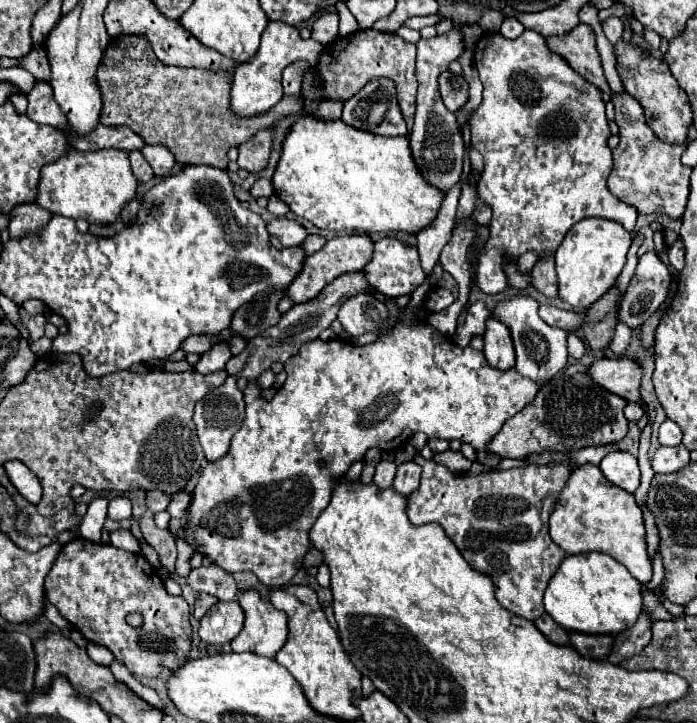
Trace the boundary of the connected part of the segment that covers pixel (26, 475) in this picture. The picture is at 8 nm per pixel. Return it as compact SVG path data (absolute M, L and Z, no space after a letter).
M10 460L4 464L8 478L12 480L12 484L18 488L18 492L32 504L38 504L42 498L42 486L40 480L36 478L36 474L32 470L28 470L26 464L18 462L18 460Z

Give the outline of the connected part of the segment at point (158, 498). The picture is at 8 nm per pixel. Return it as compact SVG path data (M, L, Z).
M150 490L150 492L146 492L146 506L148 506L148 510L152 510L152 512L166 510L168 502L170 502L170 496L164 494L164 492L160 492L160 490Z

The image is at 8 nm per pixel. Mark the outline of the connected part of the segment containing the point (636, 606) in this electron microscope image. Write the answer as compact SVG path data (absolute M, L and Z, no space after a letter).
M586 552L566 556L544 592L546 612L564 628L586 634L616 634L636 624L642 612L640 582L608 554Z

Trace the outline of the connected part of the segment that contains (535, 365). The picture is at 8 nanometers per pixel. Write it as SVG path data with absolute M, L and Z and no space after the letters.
M514 296L510 300L504 300L494 308L494 316L498 320L502 320L512 332L512 340L514 340L514 348L516 348L516 370L522 376L528 376L530 380L536 380L538 384L544 384L556 372L560 372L566 366L566 338L568 338L568 332L564 332L560 328L552 328L544 320L540 320L538 302L534 298Z

